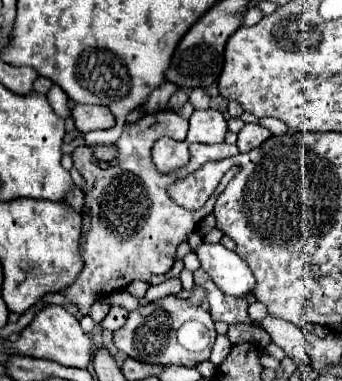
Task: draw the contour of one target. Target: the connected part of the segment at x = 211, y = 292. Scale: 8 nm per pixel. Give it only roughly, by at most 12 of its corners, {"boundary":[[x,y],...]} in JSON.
{"boundary":[[203,268],[195,284],[207,290],[211,318],[251,324],[245,298],[225,296]]}

